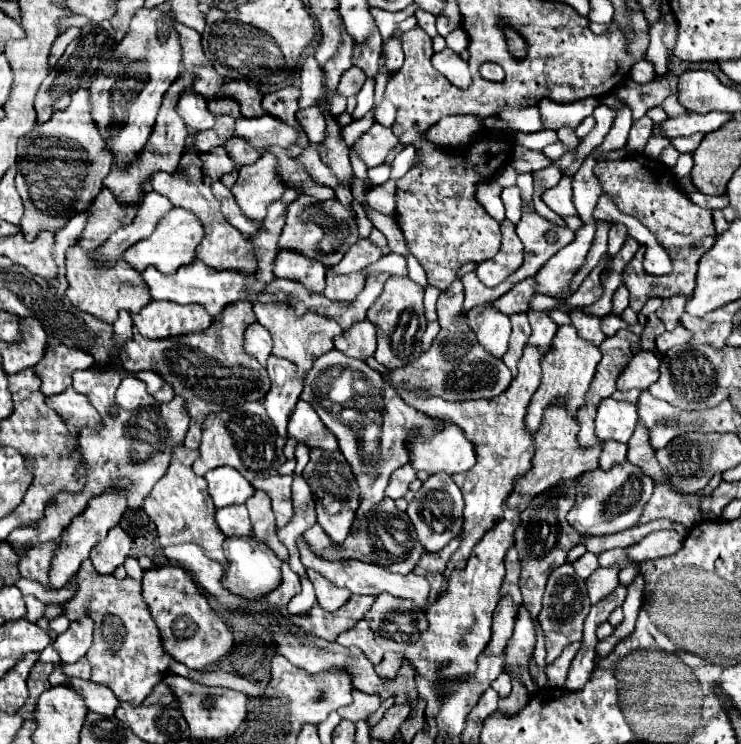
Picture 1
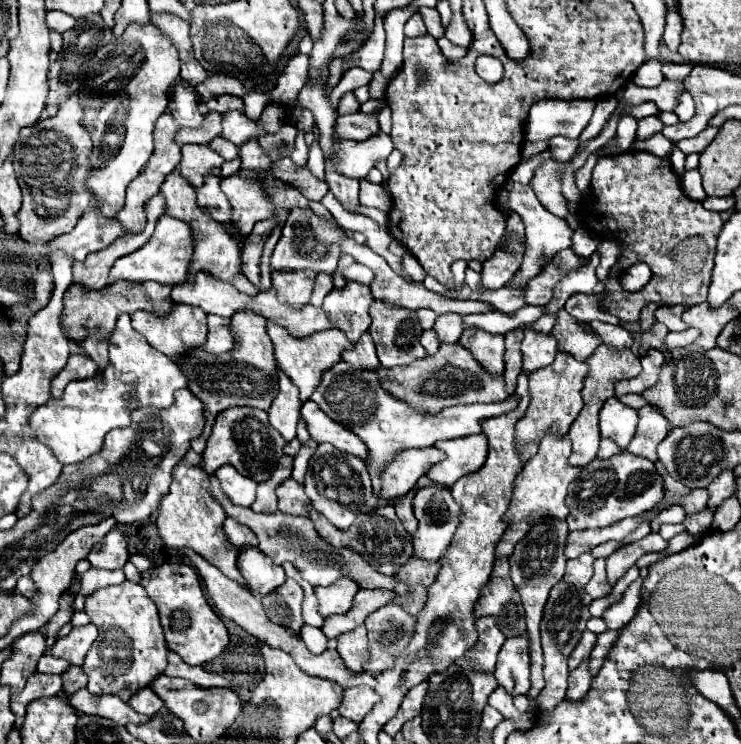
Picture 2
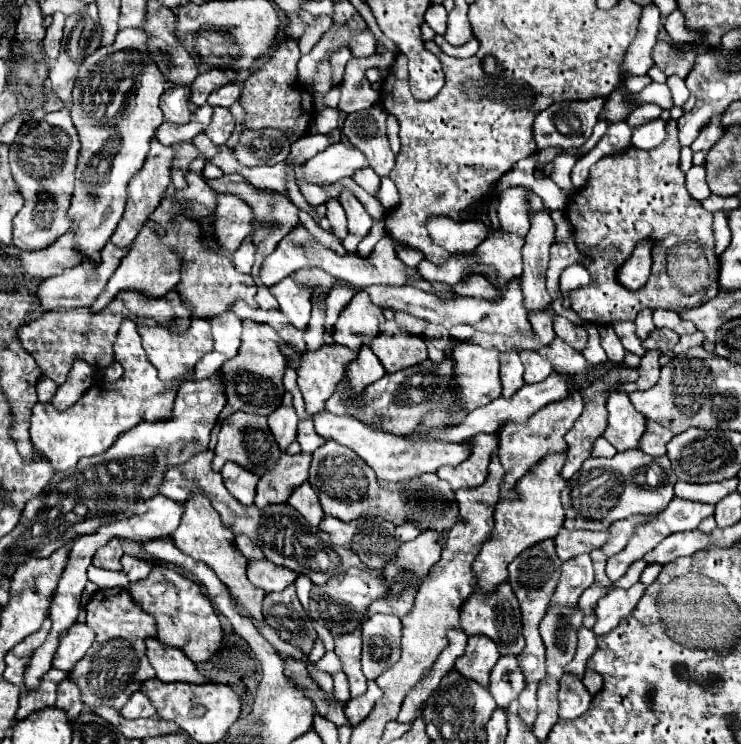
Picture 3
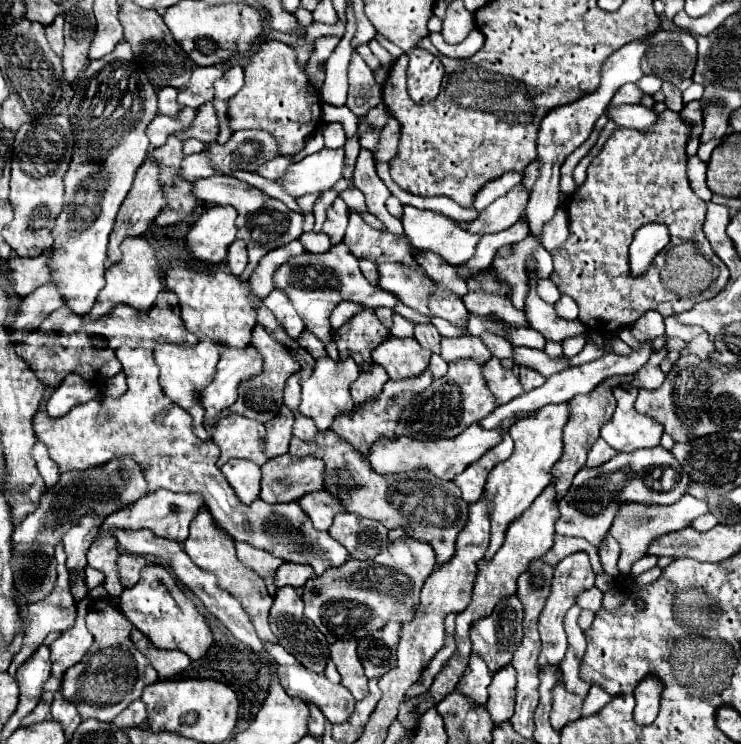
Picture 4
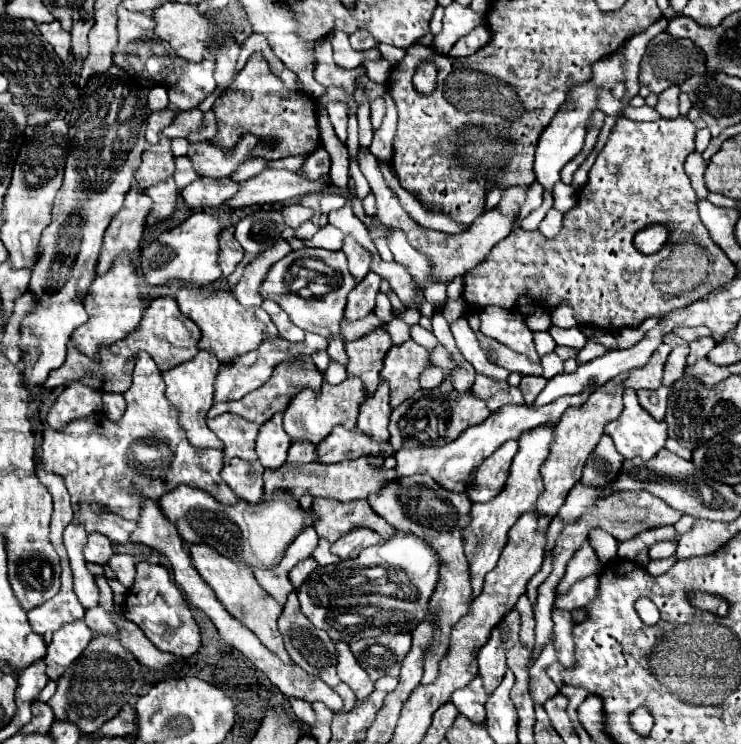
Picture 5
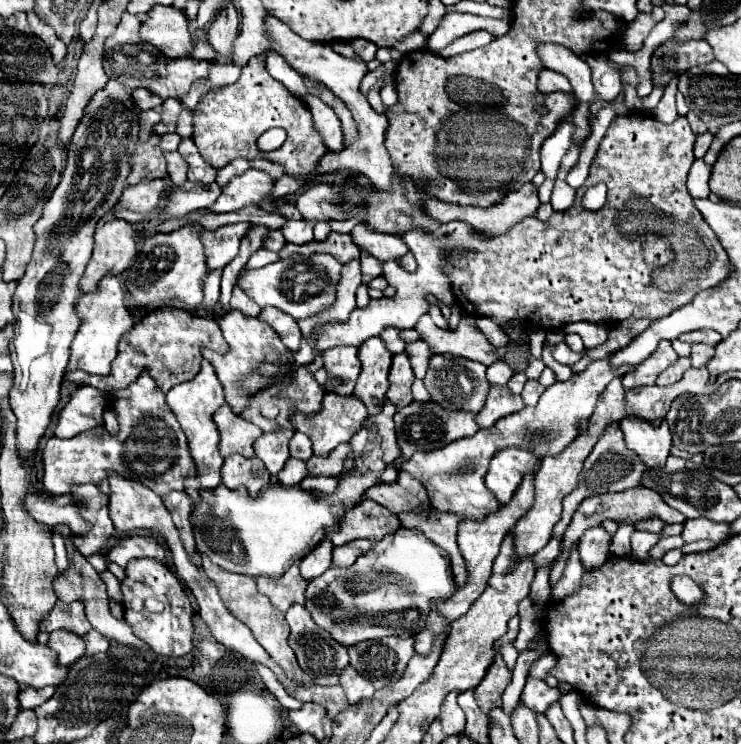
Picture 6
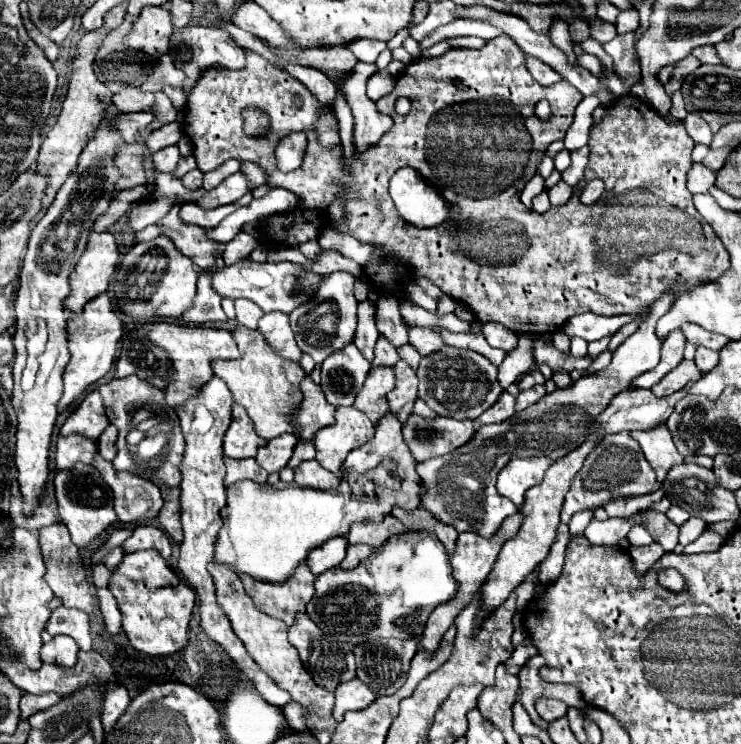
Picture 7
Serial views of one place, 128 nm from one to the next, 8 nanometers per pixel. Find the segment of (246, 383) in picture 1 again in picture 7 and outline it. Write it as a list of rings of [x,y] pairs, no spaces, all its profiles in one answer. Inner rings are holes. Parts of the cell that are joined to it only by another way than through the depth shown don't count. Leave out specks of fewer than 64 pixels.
[[[306,376],[302,380],[300,390],[304,394],[304,402],[300,406],[300,412],[296,414],[296,424],[300,424],[302,438],[312,442],[320,428],[334,424],[336,406],[328,404],[322,388],[318,384],[314,384],[310,376]]]

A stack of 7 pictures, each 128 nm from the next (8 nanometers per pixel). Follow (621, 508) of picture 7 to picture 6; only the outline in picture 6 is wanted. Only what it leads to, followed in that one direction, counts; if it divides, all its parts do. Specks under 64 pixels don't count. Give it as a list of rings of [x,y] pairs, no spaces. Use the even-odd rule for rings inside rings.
[[[619,523],[610,545],[610,554],[615,556],[628,556],[631,554],[631,535],[635,527],[632,524]]]

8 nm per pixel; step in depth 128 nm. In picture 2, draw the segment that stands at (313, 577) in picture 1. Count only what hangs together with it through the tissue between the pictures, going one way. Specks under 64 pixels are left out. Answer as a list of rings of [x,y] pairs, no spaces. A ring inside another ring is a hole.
[[[338,578],[328,588],[316,586],[316,598],[318,598],[318,612],[322,618],[328,618],[332,614],[346,614],[352,606],[352,600],[360,586],[350,578]]]

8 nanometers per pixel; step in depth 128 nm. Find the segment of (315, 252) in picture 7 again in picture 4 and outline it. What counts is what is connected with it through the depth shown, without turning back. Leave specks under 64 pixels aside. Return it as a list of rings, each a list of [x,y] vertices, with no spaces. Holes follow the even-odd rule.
[[[339,180],[330,190],[325,191],[315,202],[313,207],[313,214],[315,217],[313,231],[321,232],[323,223],[326,220],[327,209],[344,188],[348,188],[348,182],[346,182],[346,180]]]

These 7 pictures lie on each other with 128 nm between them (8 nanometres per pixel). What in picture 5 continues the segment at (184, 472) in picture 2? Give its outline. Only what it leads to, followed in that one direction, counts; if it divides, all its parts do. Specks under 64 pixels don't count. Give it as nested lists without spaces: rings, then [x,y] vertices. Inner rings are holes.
[[[194,544],[194,546],[190,546],[190,556],[192,556],[192,562],[194,562],[196,570],[212,586],[212,590],[216,592],[216,596],[224,604],[224,608],[234,618],[238,618],[246,628],[250,628],[260,638],[260,642],[270,652],[274,652],[284,664],[292,664],[292,660],[290,660],[290,656],[288,656],[288,652],[284,648],[282,634],[280,634],[278,624],[276,624],[278,616],[282,614],[282,606],[260,588],[260,584],[256,582],[252,570],[248,566],[244,566],[244,564],[236,564],[236,562],[220,556],[216,550],[208,548],[208,544]]]

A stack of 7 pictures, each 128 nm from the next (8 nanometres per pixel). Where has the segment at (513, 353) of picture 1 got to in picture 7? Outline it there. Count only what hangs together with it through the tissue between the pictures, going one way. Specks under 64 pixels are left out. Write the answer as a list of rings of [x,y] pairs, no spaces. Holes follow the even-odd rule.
[[[502,392],[500,400],[488,408],[480,418],[474,420],[474,428],[478,430],[478,426],[484,426],[484,424],[500,424],[504,420],[508,420],[512,414],[514,414],[514,396],[510,396],[508,392]]]

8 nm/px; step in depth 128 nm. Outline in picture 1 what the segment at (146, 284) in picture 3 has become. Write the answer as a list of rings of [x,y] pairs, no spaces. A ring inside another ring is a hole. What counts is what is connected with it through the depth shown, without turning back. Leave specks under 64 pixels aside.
[[[172,208],[168,216],[160,220],[160,224],[156,226],[154,234],[148,240],[142,240],[140,244],[134,244],[132,248],[128,248],[128,252],[124,252],[124,260],[140,274],[148,266],[158,268],[162,274],[174,274],[180,266],[186,266],[194,260],[196,246],[202,242],[202,238],[204,238],[204,228],[200,228],[200,220],[184,208]]]

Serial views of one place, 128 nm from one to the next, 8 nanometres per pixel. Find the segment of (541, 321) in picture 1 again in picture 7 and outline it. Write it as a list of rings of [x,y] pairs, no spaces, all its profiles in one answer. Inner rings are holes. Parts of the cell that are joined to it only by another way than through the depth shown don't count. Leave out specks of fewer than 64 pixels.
[[[532,386],[532,388],[524,390],[524,392],[520,392],[520,394],[516,396],[516,410],[518,410],[518,412],[520,412],[520,410],[526,410],[528,406],[536,404],[544,394],[546,394],[544,386]]]

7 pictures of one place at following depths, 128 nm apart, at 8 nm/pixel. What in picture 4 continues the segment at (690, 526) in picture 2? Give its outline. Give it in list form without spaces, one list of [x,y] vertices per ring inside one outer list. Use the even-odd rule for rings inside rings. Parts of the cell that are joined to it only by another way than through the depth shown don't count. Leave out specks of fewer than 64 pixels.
[[[684,496],[680,502],[672,506],[660,506],[660,504],[640,504],[640,502],[624,502],[620,504],[616,518],[612,522],[610,534],[612,538],[620,544],[621,552],[617,562],[618,569],[624,576],[630,572],[632,564],[644,556],[644,548],[656,538],[662,536],[664,532],[674,532],[676,528],[686,528],[690,522],[702,514],[708,512],[708,506],[704,500],[698,500],[694,496]]]

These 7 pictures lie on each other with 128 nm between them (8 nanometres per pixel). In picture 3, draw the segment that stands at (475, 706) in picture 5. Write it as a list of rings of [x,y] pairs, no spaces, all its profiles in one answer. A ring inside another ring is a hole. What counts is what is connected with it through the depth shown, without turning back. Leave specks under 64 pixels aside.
[[[470,636],[464,656],[456,660],[456,670],[482,686],[488,686],[490,672],[498,660],[498,648],[494,640],[488,640],[486,636]]]

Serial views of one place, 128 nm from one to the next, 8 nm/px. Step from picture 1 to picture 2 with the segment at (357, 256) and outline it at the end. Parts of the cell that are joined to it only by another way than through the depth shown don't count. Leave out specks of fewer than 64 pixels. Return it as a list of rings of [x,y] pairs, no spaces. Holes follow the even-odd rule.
[[[318,274],[316,276],[316,284],[314,284],[314,292],[312,292],[312,298],[310,298],[310,304],[312,306],[322,306],[322,300],[324,300],[324,296],[330,290],[332,290],[332,278],[324,276],[324,274]]]

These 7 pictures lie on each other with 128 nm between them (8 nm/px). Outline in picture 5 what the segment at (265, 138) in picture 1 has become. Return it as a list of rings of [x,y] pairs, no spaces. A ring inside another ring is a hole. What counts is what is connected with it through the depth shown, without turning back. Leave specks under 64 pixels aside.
[[[198,108],[188,110],[188,112],[178,110],[172,124],[166,126],[162,134],[168,138],[186,138],[190,132],[200,130],[200,126],[202,126],[202,112]]]

